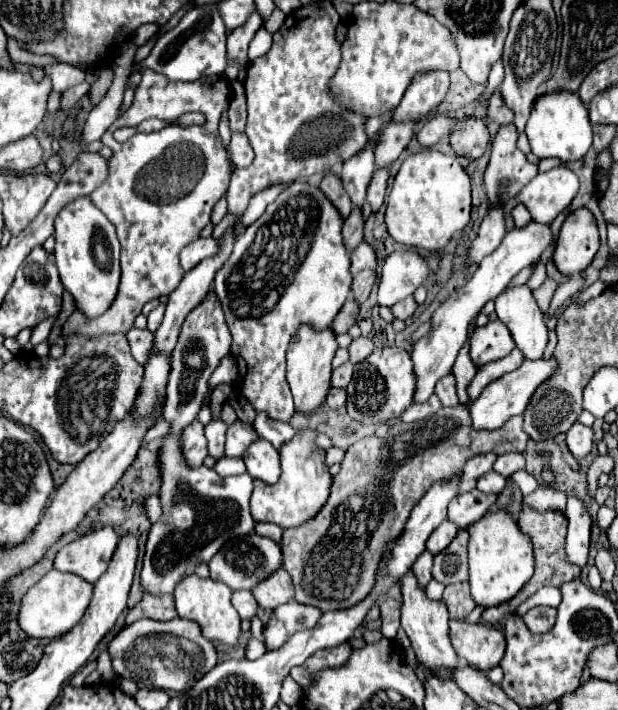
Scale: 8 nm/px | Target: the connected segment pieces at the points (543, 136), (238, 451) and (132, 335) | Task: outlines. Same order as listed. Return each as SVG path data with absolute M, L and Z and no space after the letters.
M561 90L537 98L525 132L529 138L531 152L537 158L559 158L563 164L571 160L581 160L585 152L591 148L591 138L593 138L589 114L581 98L577 94Z
M235 422L229 426L227 430L227 442L225 442L225 456L241 456L245 452L245 448L249 448L249 444L257 438L257 434L253 432L251 424L245 422Z
M131 328L127 332L127 338L129 338L129 346L131 346L131 352L133 352L133 358L145 366L147 358L149 358L149 352L153 348L153 340L155 340L155 334L149 332L147 328L141 330L141 328Z

